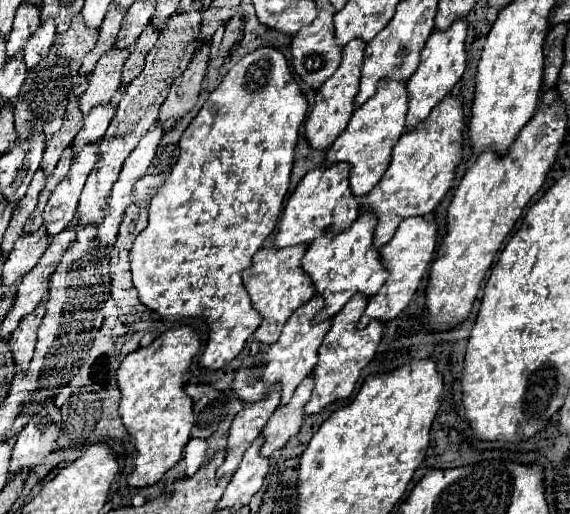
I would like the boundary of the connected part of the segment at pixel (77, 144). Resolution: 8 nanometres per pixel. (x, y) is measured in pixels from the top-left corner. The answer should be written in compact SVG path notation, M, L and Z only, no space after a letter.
M104 104L104 106L96 106L94 110L90 110L90 114L84 118L84 126L78 132L78 136L72 140L70 150L74 154L78 154L84 146L88 144L98 144L102 134L106 132L110 120L114 116L114 104Z

